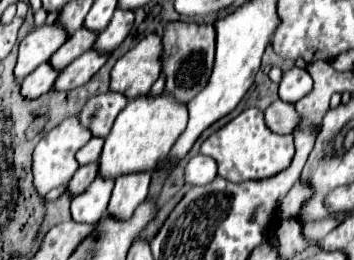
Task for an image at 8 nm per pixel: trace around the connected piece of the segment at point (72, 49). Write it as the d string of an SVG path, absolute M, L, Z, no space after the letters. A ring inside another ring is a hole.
M81 27L79 31L75 31L71 37L67 37L67 41L59 47L59 51L51 57L51 65L61 71L63 67L67 67L71 61L75 61L77 57L81 57L85 51L91 49L93 41L97 39L95 31L89 31L85 27Z

